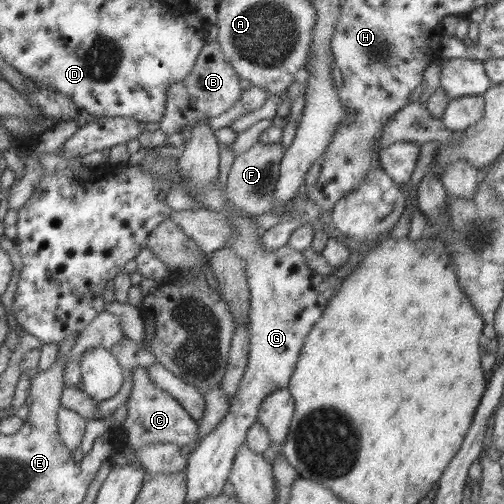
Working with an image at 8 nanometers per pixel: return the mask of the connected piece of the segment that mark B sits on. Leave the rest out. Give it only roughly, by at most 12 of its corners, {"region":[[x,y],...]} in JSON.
{"region":[[216,40],[167,88],[158,129],[180,133],[239,99]]}

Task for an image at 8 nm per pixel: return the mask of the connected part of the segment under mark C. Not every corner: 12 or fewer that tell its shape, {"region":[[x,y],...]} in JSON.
{"region":[[130,370],[125,419],[109,431],[116,451],[148,444],[197,446],[195,420]]}

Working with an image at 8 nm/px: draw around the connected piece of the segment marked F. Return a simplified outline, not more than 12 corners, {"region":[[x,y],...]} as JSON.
{"region":[[256,143],[235,157],[223,195],[250,214],[272,207],[284,149]]}

